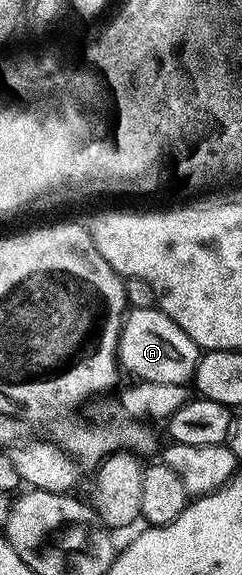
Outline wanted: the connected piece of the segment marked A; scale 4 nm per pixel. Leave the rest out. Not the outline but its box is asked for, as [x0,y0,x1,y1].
[119,307,202,384]

